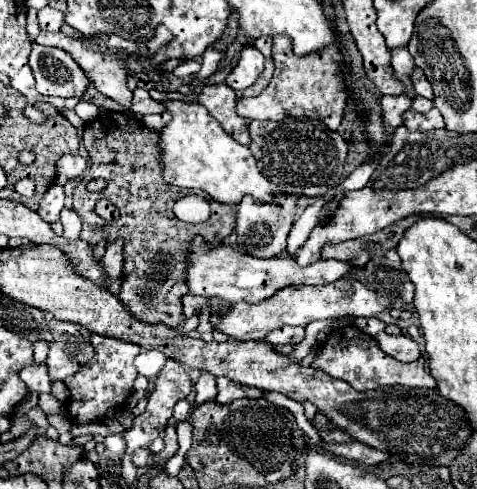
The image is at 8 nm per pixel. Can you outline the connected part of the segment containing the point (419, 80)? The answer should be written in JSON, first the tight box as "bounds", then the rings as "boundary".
{"bounds":[412,67,432,99],"boundary":[[[418,67],[412,71],[412,87],[418,95],[422,95],[426,99],[432,99],[432,87],[430,87],[428,79],[424,77],[424,73]]]}

